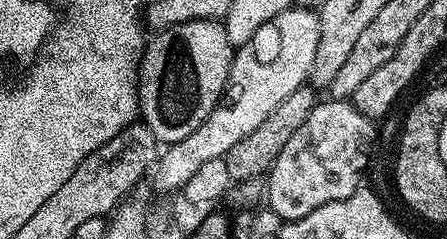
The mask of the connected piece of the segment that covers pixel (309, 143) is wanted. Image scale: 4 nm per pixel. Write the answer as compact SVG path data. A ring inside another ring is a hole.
M322 99L307 114L307 122L291 134L291 139L283 150L279 150L279 158L275 158L272 168L267 173L269 180L269 202L267 208L281 216L282 221L298 220L311 210L319 210L327 202L339 202L346 200L352 192L362 183L363 173L361 166L365 157L371 154L375 148L373 140L374 121L369 120L349 100Z

